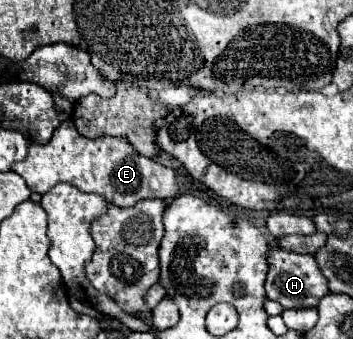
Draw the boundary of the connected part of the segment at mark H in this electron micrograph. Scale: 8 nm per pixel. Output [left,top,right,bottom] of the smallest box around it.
[265,248,329,308]

